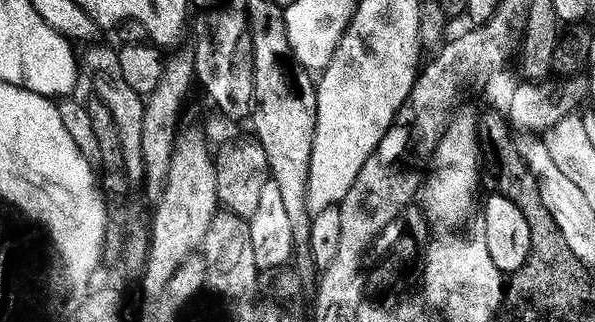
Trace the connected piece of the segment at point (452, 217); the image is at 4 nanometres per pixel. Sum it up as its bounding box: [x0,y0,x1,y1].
[420,112,480,230]

